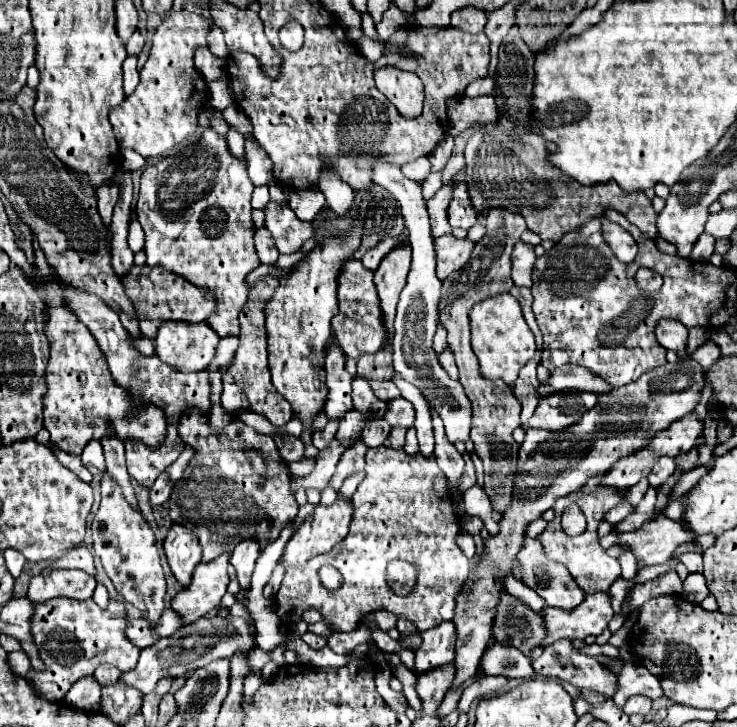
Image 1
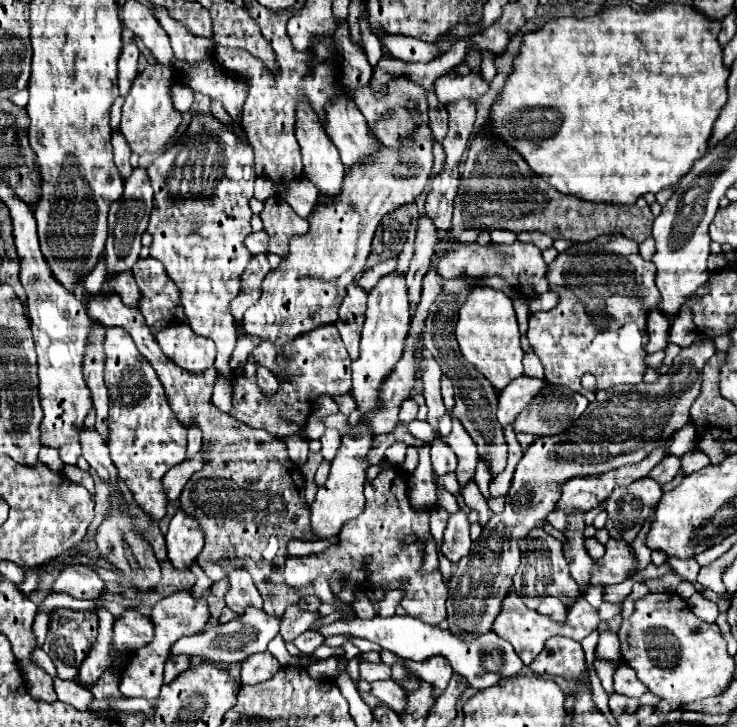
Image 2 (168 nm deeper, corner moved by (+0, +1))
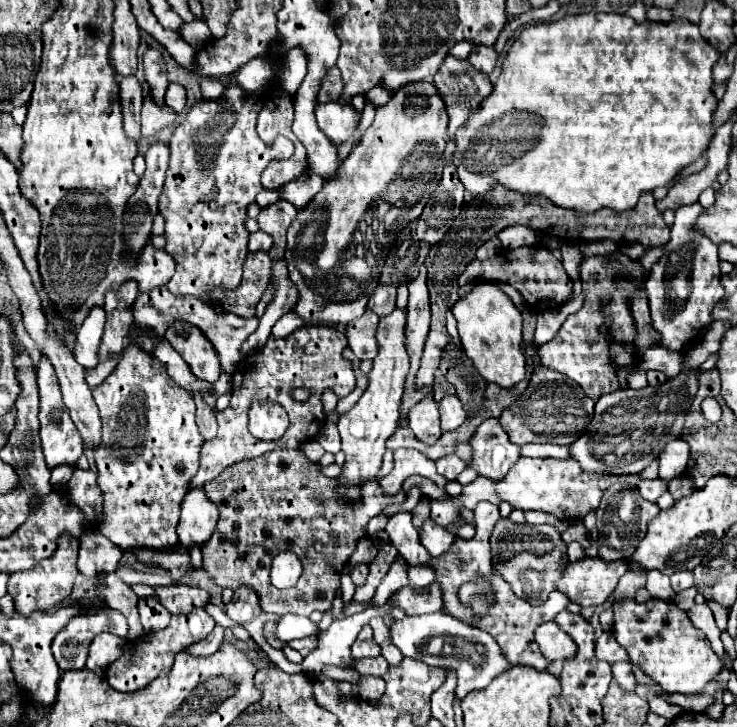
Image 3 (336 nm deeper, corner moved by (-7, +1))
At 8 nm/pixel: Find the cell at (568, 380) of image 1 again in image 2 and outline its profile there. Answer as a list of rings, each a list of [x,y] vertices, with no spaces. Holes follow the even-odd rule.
[[[520,376],[508,384],[508,388],[500,390],[500,404],[498,404],[498,420],[502,426],[508,426],[514,422],[514,418],[528,408],[528,400],[536,396],[536,388],[544,388],[548,380],[540,378],[530,378],[530,376]]]

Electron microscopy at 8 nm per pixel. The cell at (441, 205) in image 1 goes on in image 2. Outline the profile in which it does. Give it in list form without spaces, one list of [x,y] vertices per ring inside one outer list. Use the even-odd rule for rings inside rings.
[[[422,216],[418,222],[418,234],[416,234],[416,252],[410,264],[410,270],[406,274],[406,286],[408,286],[408,298],[410,304],[420,302],[422,294],[422,278],[426,276],[430,262],[434,258],[434,246],[438,238],[438,228],[432,224],[430,216]]]

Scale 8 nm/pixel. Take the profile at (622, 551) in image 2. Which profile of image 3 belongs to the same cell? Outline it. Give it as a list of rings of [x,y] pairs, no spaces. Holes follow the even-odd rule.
[[[583,558],[565,568],[555,590],[579,606],[603,604],[625,572],[627,564],[623,560],[603,562],[599,558]]]

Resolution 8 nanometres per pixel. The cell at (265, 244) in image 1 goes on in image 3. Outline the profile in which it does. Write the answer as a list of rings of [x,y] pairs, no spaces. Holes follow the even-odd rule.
[[[255,232],[255,234],[251,234],[251,240],[249,240],[249,250],[251,252],[257,252],[257,250],[269,250],[271,248],[271,244],[273,244],[273,240],[271,240],[271,236],[267,236],[265,232]]]

